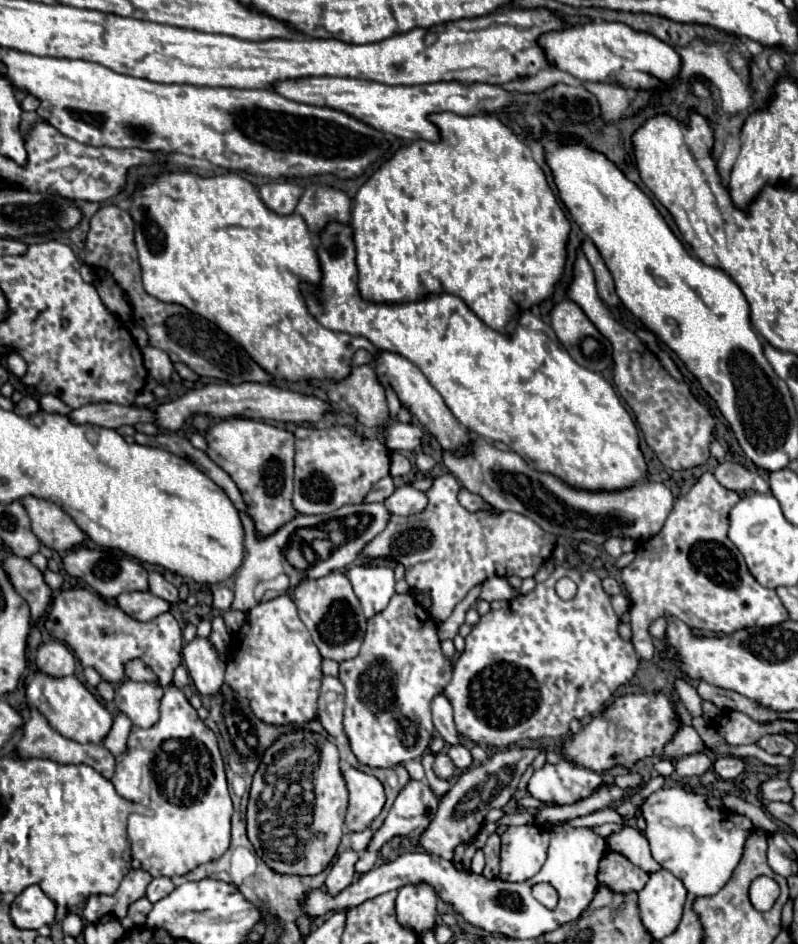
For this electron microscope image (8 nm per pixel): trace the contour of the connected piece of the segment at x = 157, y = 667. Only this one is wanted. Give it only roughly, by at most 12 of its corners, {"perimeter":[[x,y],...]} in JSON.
{"perimeter":[[86,588],[56,594],[44,628],[112,684],[144,658],[170,686],[182,628],[138,622]]}

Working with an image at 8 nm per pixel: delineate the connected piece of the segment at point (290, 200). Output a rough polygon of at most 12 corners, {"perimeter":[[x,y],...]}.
{"perimeter":[[290,182],[264,184],[260,198],[280,216],[292,214],[302,188]]}

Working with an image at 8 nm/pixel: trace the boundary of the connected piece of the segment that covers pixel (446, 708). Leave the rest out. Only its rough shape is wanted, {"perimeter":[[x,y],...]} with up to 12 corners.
{"perimeter":[[432,698],[432,722],[448,744],[458,744],[452,706]]}

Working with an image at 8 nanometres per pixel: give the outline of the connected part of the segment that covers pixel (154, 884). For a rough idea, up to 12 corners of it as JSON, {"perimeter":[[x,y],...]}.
{"perimeter":[[154,878],[146,898],[154,904],[174,890],[170,878]]}

